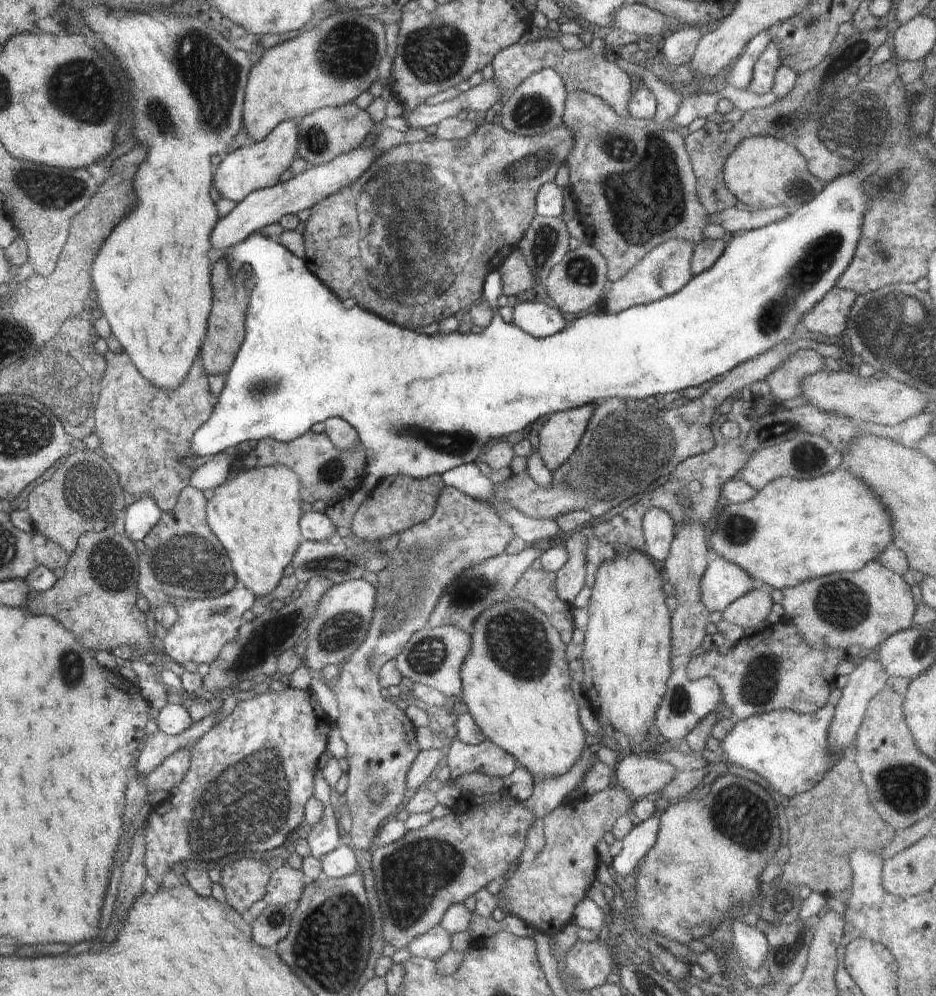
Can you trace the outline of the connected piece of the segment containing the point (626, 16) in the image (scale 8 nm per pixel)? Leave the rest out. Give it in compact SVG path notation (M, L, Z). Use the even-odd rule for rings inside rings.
M635 1L623 4L616 12L612 29L630 32L636 36L660 36L669 30L668 20L664 14Z

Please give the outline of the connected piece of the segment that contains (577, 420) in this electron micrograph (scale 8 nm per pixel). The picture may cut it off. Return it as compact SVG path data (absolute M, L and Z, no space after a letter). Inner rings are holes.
M595 405L554 414L540 430L537 452L544 466L552 474L576 451L587 430Z

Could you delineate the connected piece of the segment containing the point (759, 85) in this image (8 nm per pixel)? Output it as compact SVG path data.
M773 35L765 50L758 56L753 67L752 81L747 90L757 94L771 92L777 69L781 66L781 51L779 50L781 46L777 47L774 37Z

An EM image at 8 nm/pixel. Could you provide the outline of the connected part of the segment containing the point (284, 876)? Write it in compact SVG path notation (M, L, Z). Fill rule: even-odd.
M287 865L271 872L266 895L262 898L267 905L296 906L298 907L303 890L302 870L294 870Z

